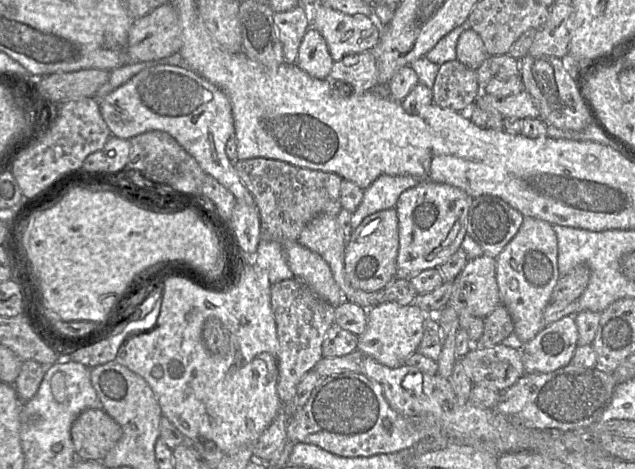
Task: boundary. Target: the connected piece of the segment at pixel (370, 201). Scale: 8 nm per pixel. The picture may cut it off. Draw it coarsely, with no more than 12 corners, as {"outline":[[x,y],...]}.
{"outline":[[379,176],[364,190],[352,214],[353,230],[364,218],[395,208],[401,194],[422,179]]}

